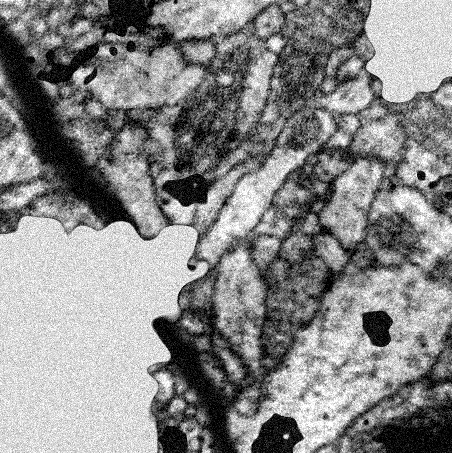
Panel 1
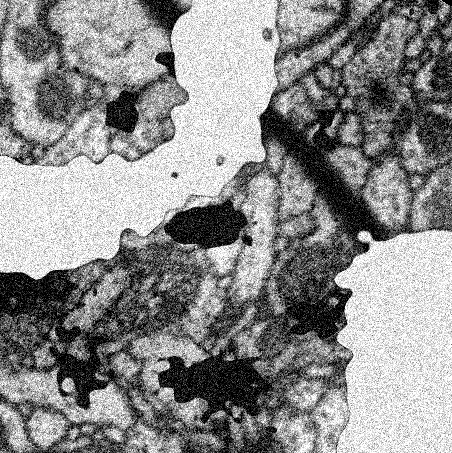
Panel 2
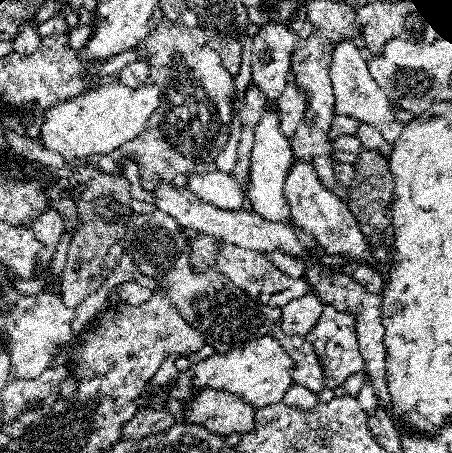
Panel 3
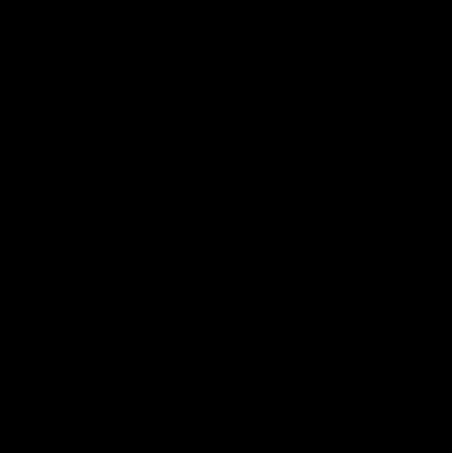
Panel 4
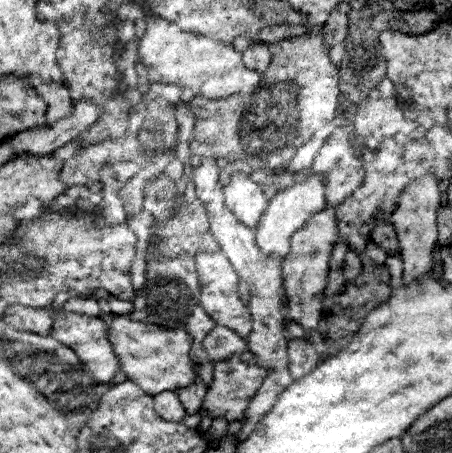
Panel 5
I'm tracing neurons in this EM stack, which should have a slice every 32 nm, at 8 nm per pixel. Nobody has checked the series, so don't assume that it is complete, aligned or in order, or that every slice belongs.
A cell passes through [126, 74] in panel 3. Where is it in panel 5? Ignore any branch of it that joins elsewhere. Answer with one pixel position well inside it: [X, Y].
[257, 58]

